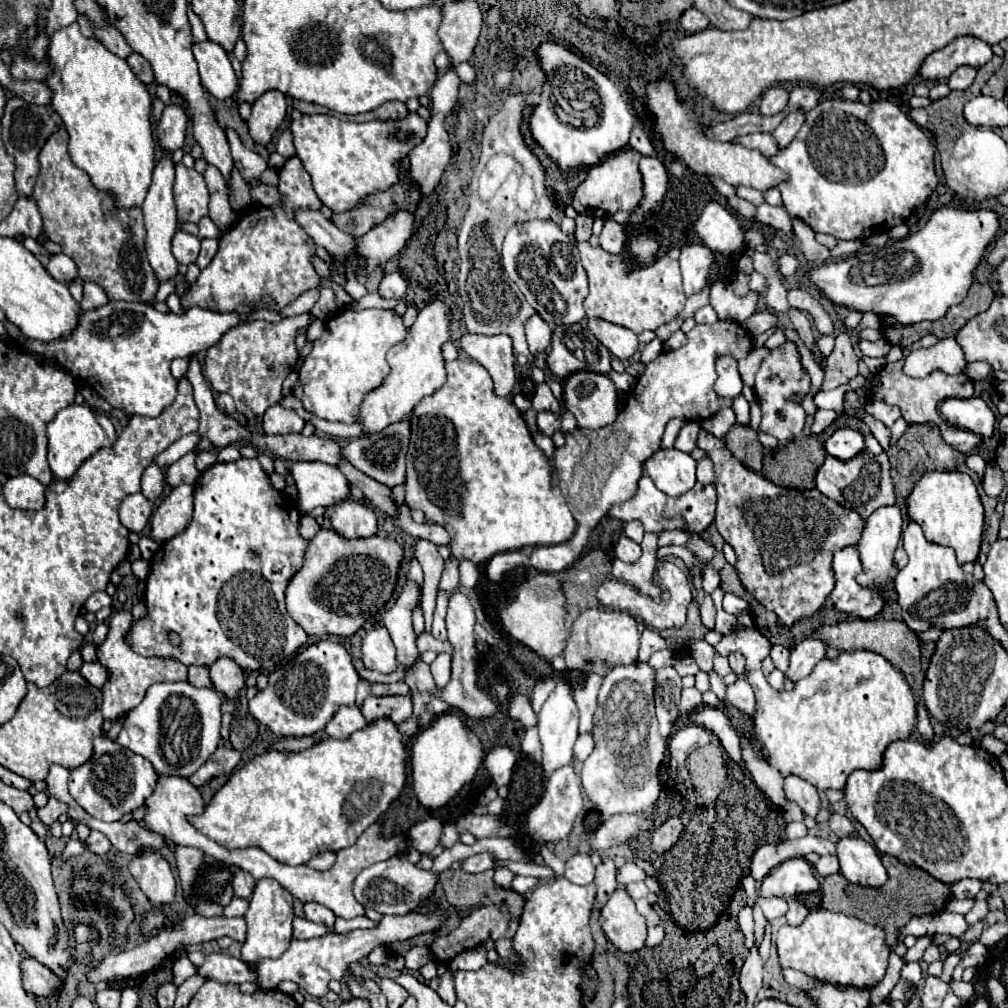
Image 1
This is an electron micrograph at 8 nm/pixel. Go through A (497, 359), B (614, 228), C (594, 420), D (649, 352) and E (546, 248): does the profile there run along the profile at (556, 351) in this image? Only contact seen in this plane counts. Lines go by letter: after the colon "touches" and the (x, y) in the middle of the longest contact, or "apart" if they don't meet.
A: apart
B: apart
C: touches (584, 370)
D: apart
E: touches (569, 323)

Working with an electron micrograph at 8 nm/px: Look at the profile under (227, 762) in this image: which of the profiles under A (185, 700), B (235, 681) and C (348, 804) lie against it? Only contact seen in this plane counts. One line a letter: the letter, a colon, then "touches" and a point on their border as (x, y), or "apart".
A: touches (205, 761)
B: apart
C: touches (235, 769)

